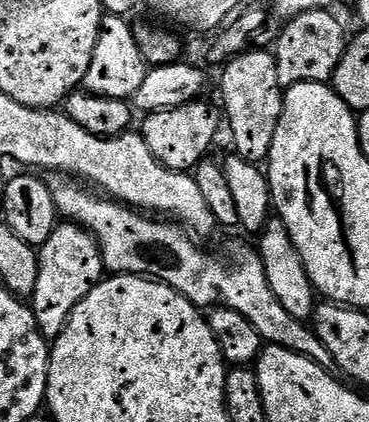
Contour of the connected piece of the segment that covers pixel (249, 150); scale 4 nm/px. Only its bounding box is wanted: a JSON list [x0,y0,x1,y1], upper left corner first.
[223,49,284,164]

